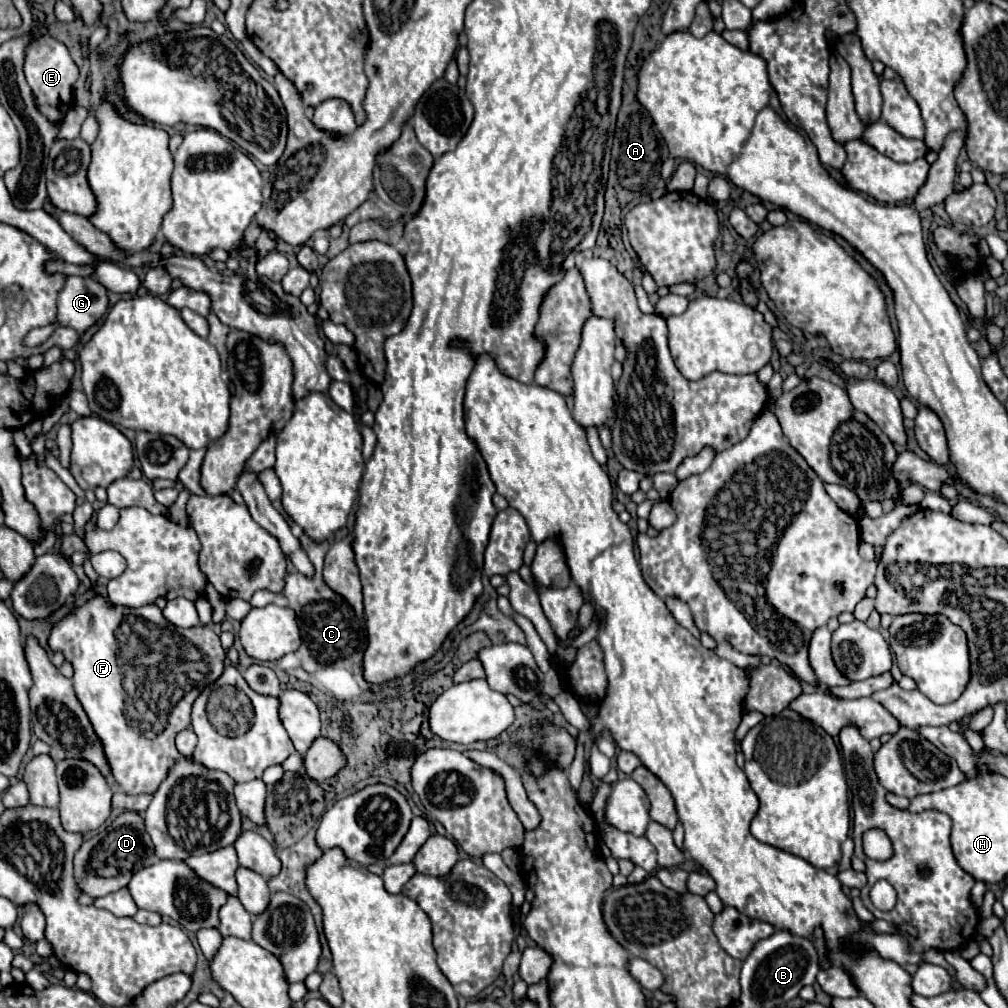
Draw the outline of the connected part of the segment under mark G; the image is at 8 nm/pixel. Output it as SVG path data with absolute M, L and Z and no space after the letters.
M66 277L58 293L58 325L68 325L84 333L108 311L108 297L104 285L92 277Z

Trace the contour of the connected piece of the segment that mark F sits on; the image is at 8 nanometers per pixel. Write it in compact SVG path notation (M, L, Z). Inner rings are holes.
M96 595L52 627L50 649L62 651L74 667L74 691L82 703L94 733L98 735L112 779L126 795L154 793L168 769L180 757L174 739L190 725L190 709L196 697L224 671L224 651L218 635L206 627L178 629L162 617L156 605L140 609L110 607ZM124 689L192 689L172 709L152 711L150 723L130 725L124 707Z

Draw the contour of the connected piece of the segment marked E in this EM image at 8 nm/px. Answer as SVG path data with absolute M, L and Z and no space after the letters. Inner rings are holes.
M48 33L32 39L24 53L24 75L26 75L30 89L36 95L36 105L38 105L40 113L44 117L48 117L50 121L62 121L68 107L72 107L72 103L74 103L72 85L78 79L78 67L70 57L68 47Z

